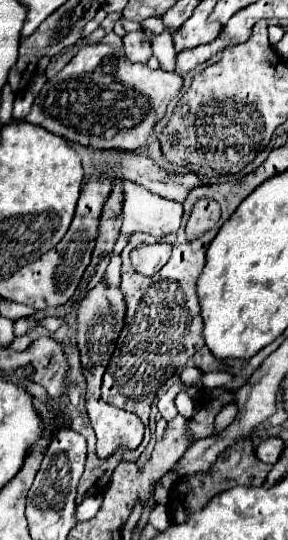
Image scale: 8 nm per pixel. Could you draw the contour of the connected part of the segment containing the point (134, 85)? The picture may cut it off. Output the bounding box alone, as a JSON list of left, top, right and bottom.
[23,33,183,151]

